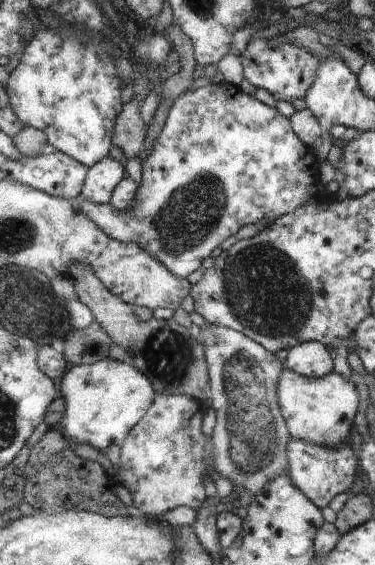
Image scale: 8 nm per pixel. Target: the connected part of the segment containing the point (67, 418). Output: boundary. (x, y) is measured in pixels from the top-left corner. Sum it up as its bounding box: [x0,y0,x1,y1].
[58,357,156,470]

